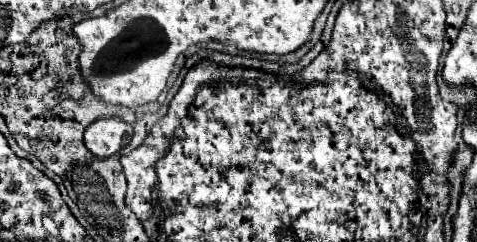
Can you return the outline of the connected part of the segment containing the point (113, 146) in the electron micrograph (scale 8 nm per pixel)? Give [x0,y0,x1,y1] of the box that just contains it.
[85,117,133,159]

